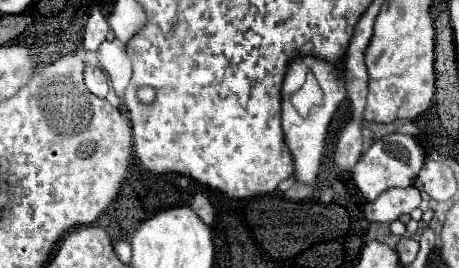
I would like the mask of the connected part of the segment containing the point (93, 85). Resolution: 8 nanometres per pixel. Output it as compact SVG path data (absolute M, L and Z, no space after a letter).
M89 65L89 67L85 69L85 85L87 85L87 89L89 89L93 95L97 95L97 97L107 97L109 83L107 83L107 75L103 73L103 69Z

